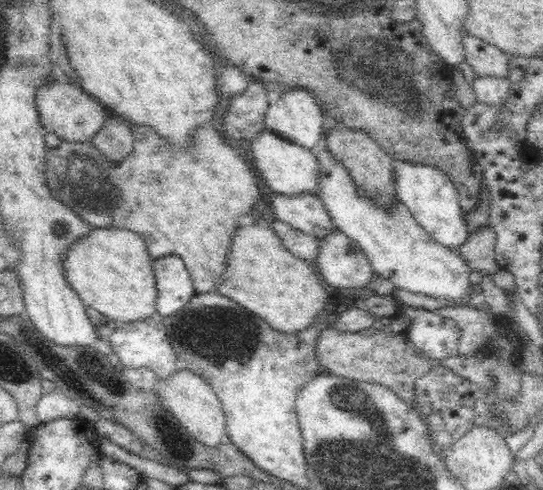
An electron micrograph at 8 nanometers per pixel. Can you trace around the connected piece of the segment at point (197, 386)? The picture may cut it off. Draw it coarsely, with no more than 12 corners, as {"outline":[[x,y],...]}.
{"outline":[[180,368],[158,402],[208,448],[230,442],[214,388]]}

